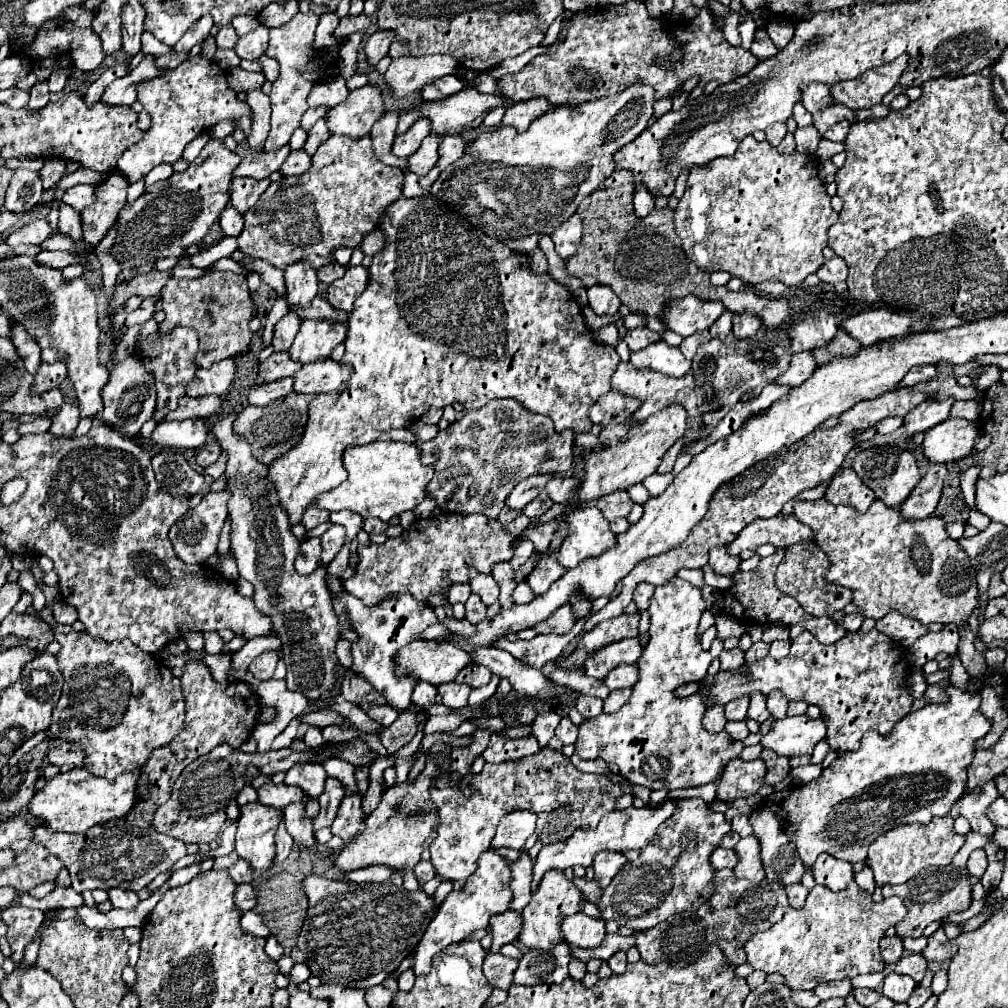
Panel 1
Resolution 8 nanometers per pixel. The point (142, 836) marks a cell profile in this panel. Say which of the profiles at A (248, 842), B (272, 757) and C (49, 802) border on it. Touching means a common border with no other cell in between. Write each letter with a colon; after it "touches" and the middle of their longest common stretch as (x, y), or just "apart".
A: apart
B: touches (169, 835)
C: touches (72, 833)

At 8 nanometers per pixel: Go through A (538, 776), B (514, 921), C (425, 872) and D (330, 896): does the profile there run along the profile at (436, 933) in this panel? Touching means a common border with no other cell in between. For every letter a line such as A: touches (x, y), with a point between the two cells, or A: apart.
A: touches (477, 864)
B: touches (497, 913)
C: apart
D: touches (426, 928)

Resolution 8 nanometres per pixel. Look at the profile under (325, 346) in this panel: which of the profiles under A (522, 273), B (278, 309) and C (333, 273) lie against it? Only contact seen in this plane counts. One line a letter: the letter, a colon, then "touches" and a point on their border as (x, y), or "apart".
A: touches (346, 332)
B: apart
C: apart

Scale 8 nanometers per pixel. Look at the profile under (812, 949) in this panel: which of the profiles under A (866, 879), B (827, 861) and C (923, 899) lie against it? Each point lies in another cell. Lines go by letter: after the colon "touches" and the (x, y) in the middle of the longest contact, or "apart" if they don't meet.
A: touches (862, 887)
B: touches (831, 889)
C: touches (905, 904)

